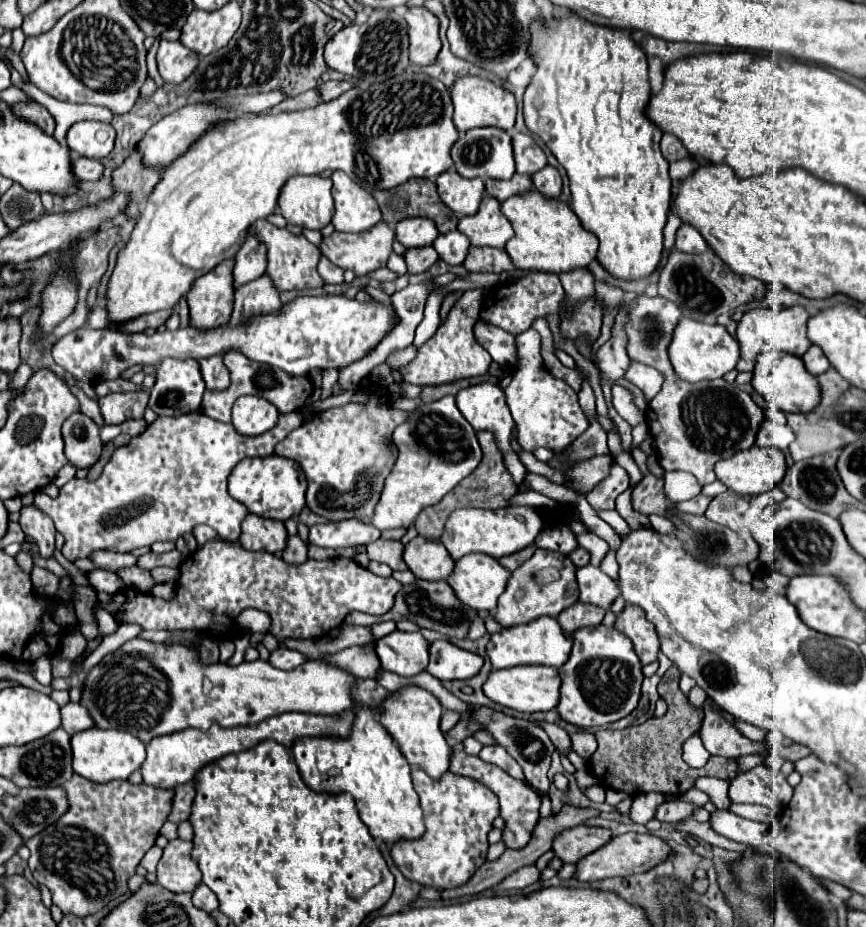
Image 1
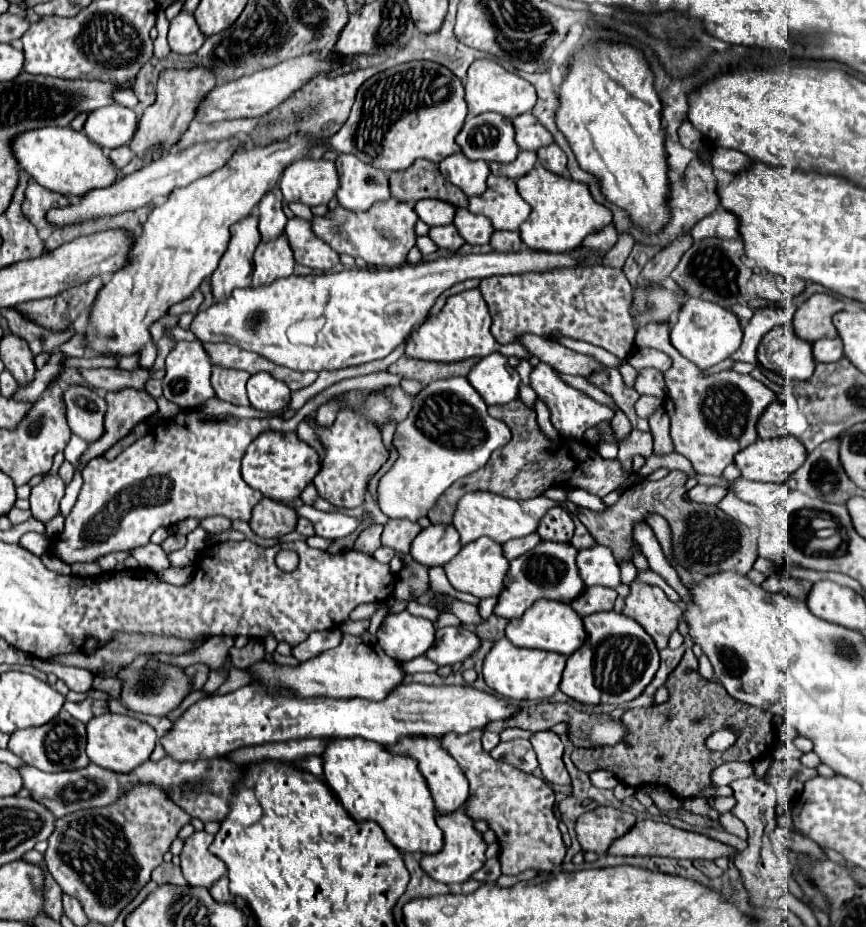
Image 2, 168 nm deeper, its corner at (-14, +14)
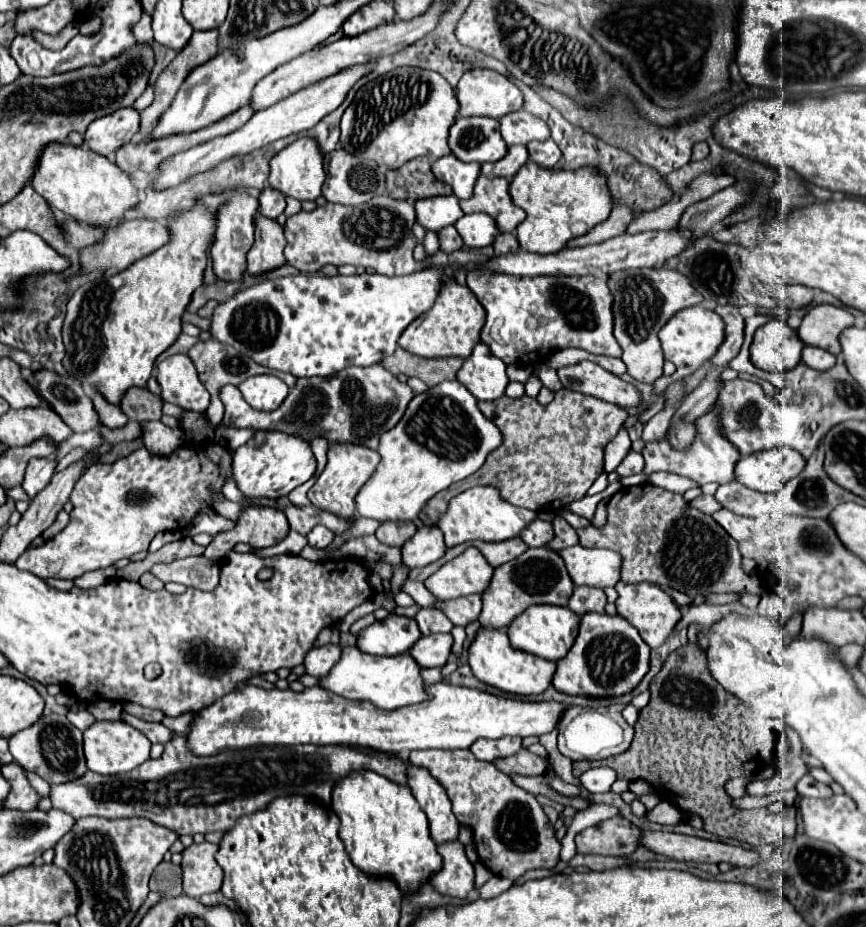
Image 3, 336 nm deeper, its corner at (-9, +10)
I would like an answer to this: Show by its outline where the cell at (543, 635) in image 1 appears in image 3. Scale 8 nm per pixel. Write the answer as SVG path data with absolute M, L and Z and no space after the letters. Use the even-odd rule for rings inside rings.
M535 604L535 606L529 606L521 616L517 616L517 620L513 620L513 624L509 624L507 636L513 644L513 648L557 662L573 646L577 630L579 630L579 616L575 612L571 612L567 606L551 606L551 604L537 606Z

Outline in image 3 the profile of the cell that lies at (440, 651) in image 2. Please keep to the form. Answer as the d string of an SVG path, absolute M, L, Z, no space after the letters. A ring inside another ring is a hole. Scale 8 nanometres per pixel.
M429 634L417 640L409 654L421 668L441 668L451 656L451 646L451 634Z

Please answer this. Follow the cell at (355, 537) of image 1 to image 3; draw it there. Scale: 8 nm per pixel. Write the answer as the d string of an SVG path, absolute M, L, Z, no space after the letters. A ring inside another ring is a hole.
M315 526L305 538L311 548L327 548L333 542L335 534L331 530L327 530L325 526Z

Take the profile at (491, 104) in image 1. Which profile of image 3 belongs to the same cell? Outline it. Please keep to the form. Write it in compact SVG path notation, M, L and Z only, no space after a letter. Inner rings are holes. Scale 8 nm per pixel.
M489 68L465 72L457 84L459 116L501 118L523 108L521 90L503 74Z

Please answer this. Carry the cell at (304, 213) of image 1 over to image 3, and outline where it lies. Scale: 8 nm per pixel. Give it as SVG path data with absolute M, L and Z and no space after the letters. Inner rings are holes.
M297 138L289 146L285 146L281 152L277 152L269 162L269 186L279 190L285 196L303 200L315 200L321 196L321 188L325 182L325 170L323 170L323 154L317 148L317 142L313 138Z

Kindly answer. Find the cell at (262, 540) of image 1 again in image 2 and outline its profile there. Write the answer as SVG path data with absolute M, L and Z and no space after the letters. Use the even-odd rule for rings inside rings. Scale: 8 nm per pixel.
M262 498L252 510L250 528L260 538L280 538L296 528L296 520L298 514L290 506L274 502L270 498Z

